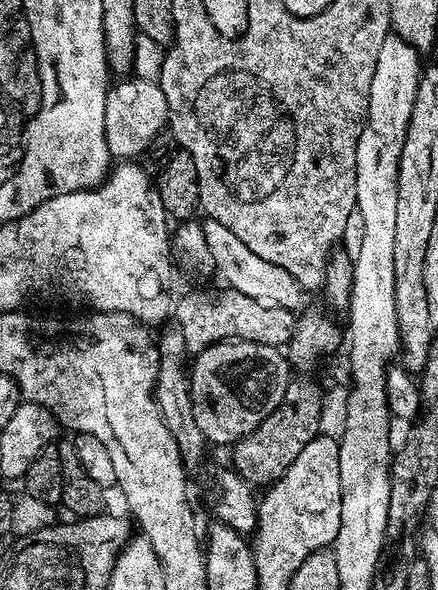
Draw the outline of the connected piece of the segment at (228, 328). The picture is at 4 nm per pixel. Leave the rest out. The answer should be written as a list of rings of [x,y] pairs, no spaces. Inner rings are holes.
[[[229,287],[222,289],[219,300],[207,292],[191,292],[188,296],[178,297],[173,308],[173,320],[177,323],[177,330],[185,338],[188,353],[194,354],[205,350],[210,344],[217,344],[220,340],[251,340],[255,344],[264,344],[282,349],[291,343],[295,334],[296,313],[264,305],[253,298]]]

